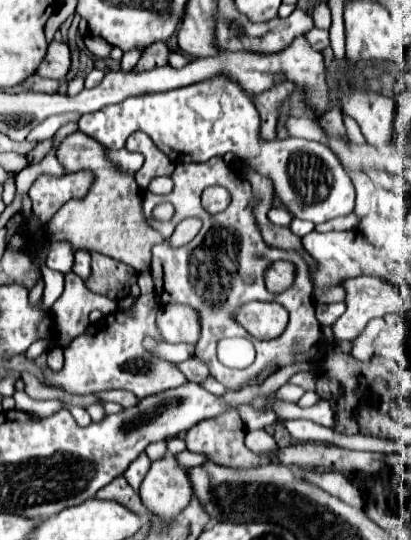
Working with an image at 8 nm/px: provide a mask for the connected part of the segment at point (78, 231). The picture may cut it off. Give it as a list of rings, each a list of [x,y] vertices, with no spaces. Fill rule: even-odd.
[[[74,131],[68,135],[60,149],[58,161],[66,173],[76,171],[90,171],[94,181],[90,191],[82,199],[68,201],[62,209],[46,223],[44,233],[48,241],[66,241],[72,245],[74,251],[96,251],[108,255],[116,261],[122,261],[136,271],[144,271],[150,267],[150,249],[156,243],[162,243],[164,237],[144,225],[140,203],[142,203],[142,189],[134,181],[134,173],[122,171],[106,157],[106,147],[98,145],[92,137],[84,135],[82,131]]]

